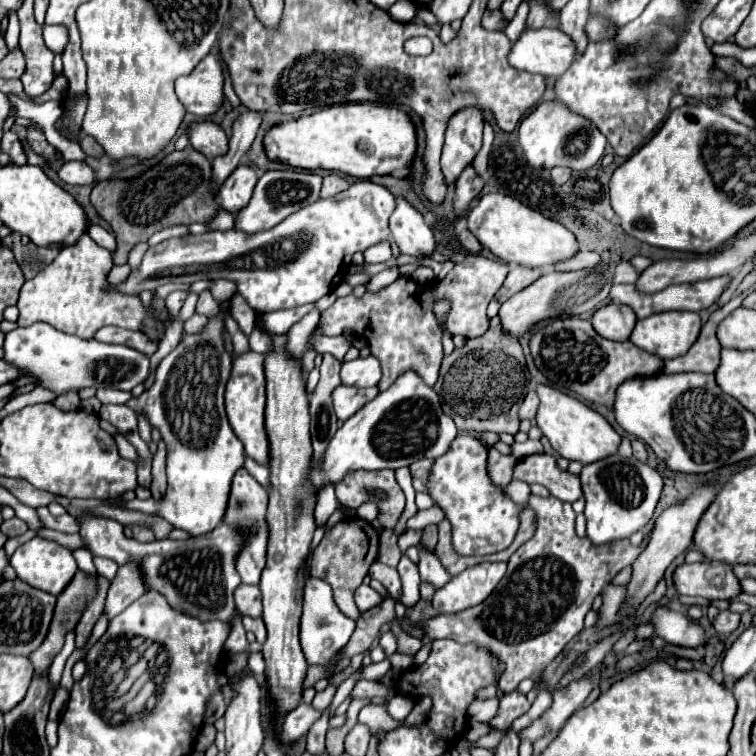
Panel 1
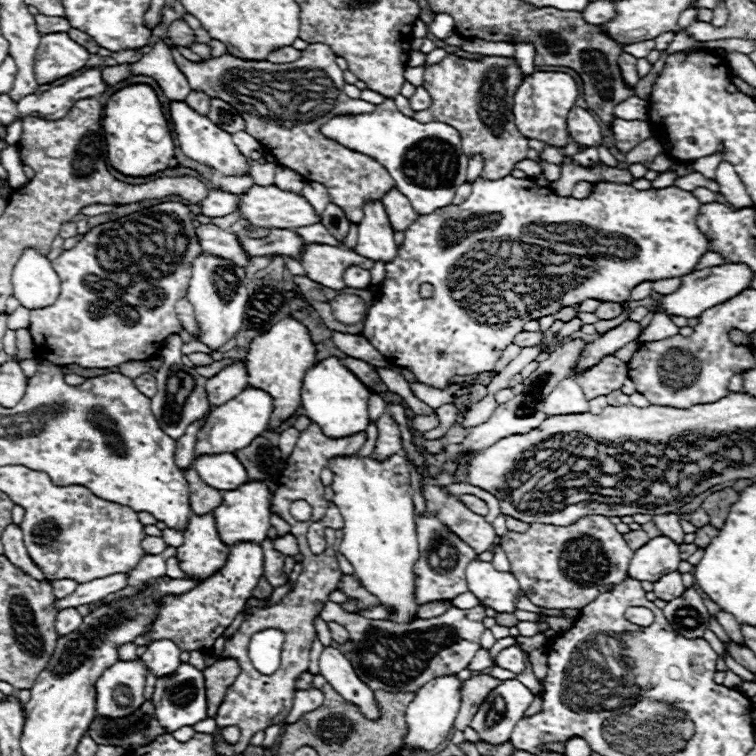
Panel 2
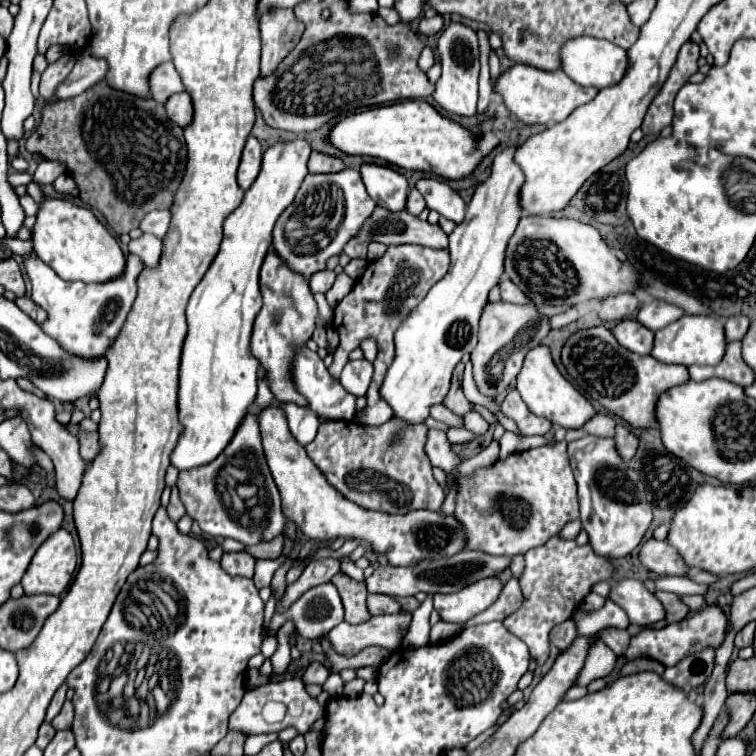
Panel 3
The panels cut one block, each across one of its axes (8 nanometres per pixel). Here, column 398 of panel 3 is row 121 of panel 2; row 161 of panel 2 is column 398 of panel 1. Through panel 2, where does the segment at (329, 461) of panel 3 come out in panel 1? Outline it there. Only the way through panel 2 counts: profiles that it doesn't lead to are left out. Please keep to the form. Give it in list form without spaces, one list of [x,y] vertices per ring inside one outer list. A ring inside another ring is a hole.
[[[352,470],[336,486],[336,498],[350,508],[378,500],[378,522],[386,530],[394,530],[406,506],[394,470]]]

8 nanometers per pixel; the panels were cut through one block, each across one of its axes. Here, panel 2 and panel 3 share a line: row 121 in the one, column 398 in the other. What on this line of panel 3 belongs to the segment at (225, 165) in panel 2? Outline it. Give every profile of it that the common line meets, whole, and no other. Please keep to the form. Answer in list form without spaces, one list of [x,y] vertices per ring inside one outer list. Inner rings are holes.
[[[372,162],[362,164],[360,174],[368,194],[376,200],[376,204],[388,210],[404,210],[404,198],[408,194],[408,180],[404,174]]]

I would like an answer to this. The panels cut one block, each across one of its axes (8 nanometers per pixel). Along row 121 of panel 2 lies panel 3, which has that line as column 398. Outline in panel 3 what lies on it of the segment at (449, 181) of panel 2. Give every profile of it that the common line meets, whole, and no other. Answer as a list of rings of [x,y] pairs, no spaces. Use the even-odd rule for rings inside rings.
[[[514,148],[504,150],[502,154],[498,154],[494,158],[490,178],[476,186],[476,192],[472,196],[472,202],[468,204],[464,220],[450,234],[452,262],[450,262],[448,274],[430,288],[428,296],[412,310],[412,314],[402,322],[402,326],[398,328],[398,332],[394,336],[396,358],[394,358],[392,366],[388,368],[386,380],[382,384],[382,396],[392,406],[394,416],[398,416],[406,422],[418,424],[418,422],[424,422],[424,418],[428,418],[430,406],[440,404],[444,400],[444,396],[450,388],[450,378],[452,378],[454,366],[460,362],[462,354],[470,354],[476,346],[480,314],[488,302],[490,290],[500,282],[500,278],[504,274],[506,246],[508,246],[508,240],[512,238],[512,234],[518,226],[518,220],[522,216],[520,206],[518,206],[518,192],[522,186],[522,170],[514,164],[512,156],[514,156]]]

